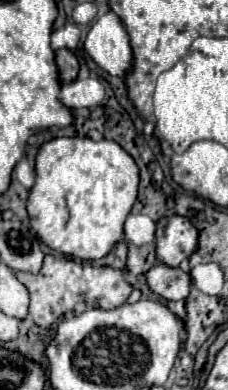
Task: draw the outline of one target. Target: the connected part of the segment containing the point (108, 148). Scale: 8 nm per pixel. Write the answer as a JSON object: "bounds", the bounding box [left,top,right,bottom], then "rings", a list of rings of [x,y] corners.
{"bounds":[28,138,138,260],"rings":[[[54,138],[46,142],[36,156],[36,184],[28,196],[28,214],[32,230],[40,240],[76,260],[100,260],[124,240],[124,222],[138,198],[138,166],[134,158],[112,140],[94,142],[92,138]]]}

